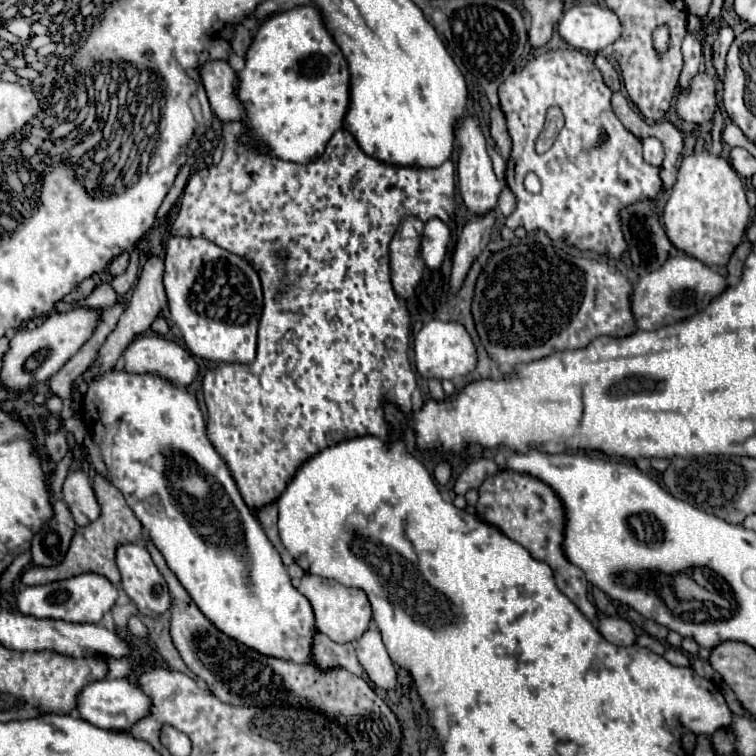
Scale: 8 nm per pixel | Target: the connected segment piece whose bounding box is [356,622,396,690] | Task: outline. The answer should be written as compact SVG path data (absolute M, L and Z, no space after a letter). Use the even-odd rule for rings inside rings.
M374 622L364 632L364 636L358 640L356 656L358 656L364 672L368 674L368 678L378 688L382 688L382 690L394 690L396 688L396 666L392 664Z

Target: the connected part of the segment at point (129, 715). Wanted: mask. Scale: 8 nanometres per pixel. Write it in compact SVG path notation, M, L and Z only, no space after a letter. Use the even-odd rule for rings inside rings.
M104 678L104 680L90 682L88 686L84 686L84 690L76 698L76 706L78 706L76 710L80 712L80 716L94 726L100 726L106 730L128 730L136 720L146 716L150 708L150 700L140 688L130 684L126 678L120 678L120 680Z

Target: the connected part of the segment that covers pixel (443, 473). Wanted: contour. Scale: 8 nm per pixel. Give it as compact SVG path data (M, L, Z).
M440 462L434 470L434 479L435 481L444 486L450 482L450 464L448 462Z

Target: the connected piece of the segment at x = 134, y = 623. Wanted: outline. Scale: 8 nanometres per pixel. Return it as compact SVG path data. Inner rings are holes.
M132 616L128 620L128 630L136 636L136 638L146 638L148 636L148 628L142 624L142 620L138 616Z

